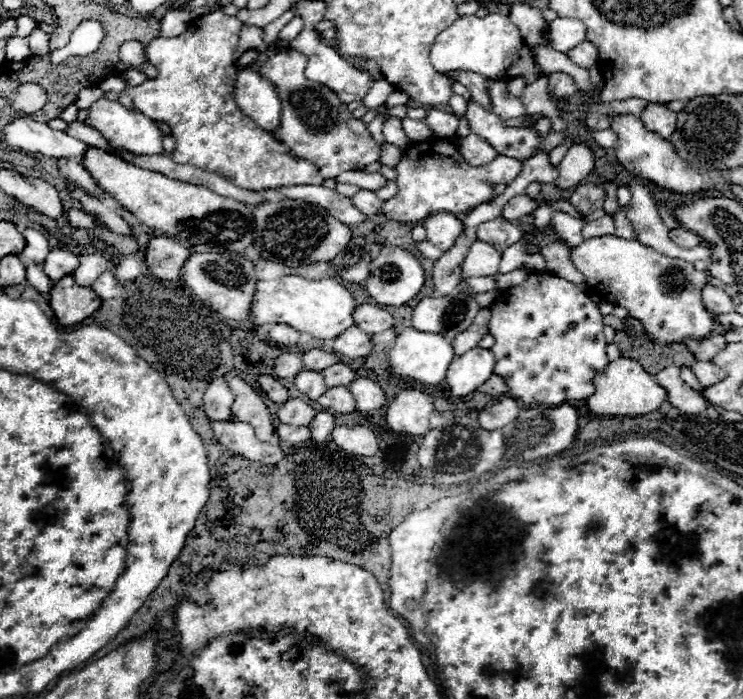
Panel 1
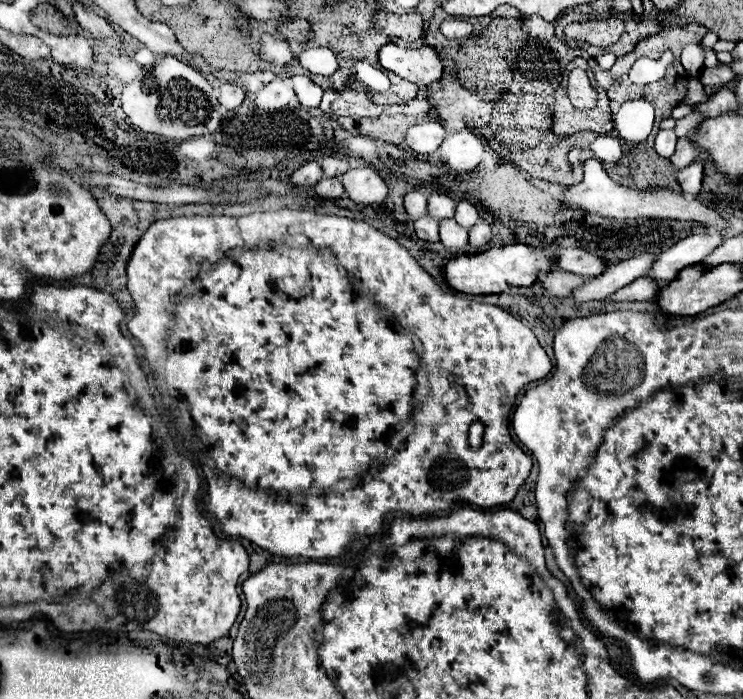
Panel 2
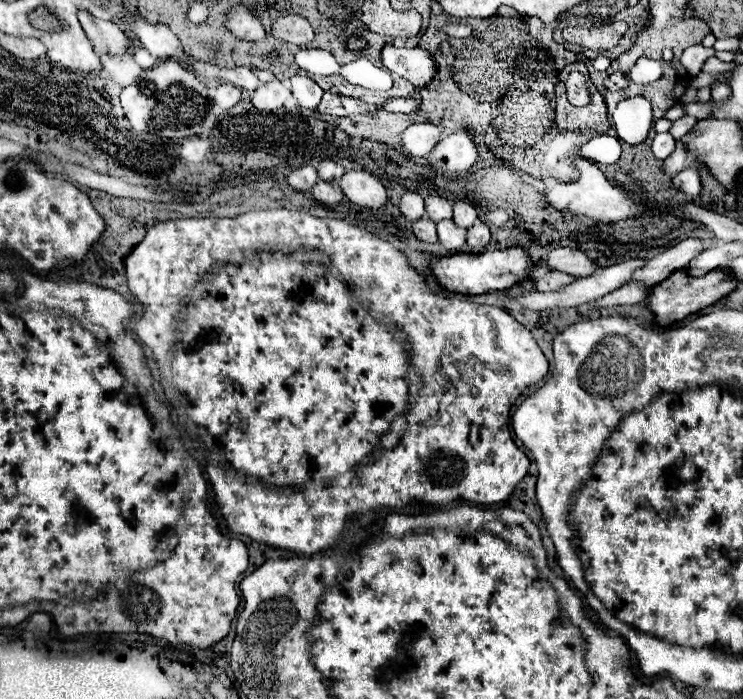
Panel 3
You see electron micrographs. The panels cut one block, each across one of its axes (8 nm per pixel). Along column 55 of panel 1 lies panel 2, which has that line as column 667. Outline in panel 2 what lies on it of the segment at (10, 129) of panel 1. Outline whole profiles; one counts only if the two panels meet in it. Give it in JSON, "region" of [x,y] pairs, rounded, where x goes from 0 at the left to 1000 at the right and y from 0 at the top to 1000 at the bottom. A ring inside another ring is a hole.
{"region":[[[888,186],[880,203],[880,212],[888,223],[902,226],[910,217],[910,203],[913,203],[913,195],[907,192],[907,186]]]}

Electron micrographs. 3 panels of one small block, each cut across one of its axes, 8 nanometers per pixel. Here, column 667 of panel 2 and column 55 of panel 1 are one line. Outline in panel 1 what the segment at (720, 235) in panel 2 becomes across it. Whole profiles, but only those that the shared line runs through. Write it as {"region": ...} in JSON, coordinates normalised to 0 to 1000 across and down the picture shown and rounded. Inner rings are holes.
{"region":[[[70,358],[57,381],[59,381],[62,395],[65,395],[70,403],[78,403],[83,395],[97,392],[100,383],[105,383],[105,375],[108,375],[105,366],[100,366],[100,363],[94,363],[94,361]]]}

